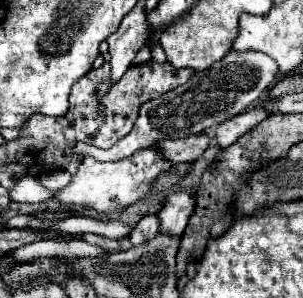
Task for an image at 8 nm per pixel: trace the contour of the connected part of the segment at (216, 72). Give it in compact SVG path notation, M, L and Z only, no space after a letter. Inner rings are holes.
M230 51L224 59L214 63L206 71L194 73L184 85L164 93L158 99L146 101L140 107L140 117L136 119L132 131L120 139L110 149L98 149L94 145L76 143L74 153L78 159L94 157L96 161L120 161L124 157L130 157L138 149L146 149L152 143L160 143L164 139L182 139L188 135L196 135L208 129L214 129L218 123L224 123L226 119L232 119L234 115L240 115L248 107L252 107L268 89L278 75L278 65L274 59L256 53L256 51L244 51L238 55L238 51ZM228 87L228 93L226 93Z

